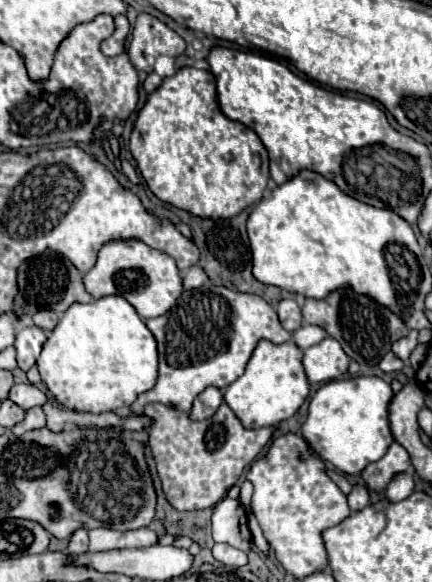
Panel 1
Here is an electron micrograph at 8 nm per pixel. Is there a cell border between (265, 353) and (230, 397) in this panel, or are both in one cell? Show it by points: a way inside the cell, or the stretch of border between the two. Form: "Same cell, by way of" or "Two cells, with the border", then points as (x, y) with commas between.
Same cell, by way of (259, 357), (241, 384), (230, 396)

